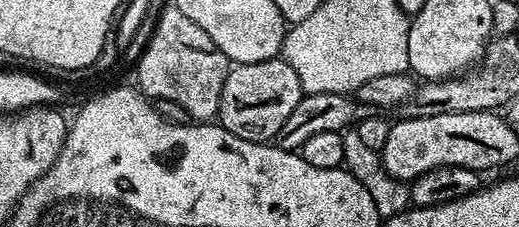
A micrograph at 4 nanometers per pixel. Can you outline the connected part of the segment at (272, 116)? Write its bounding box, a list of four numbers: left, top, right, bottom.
[216,57,303,143]

